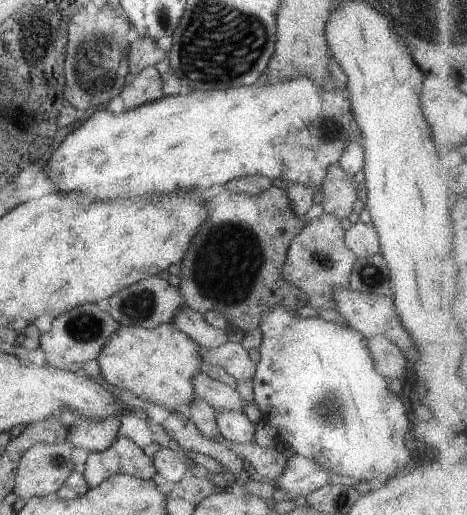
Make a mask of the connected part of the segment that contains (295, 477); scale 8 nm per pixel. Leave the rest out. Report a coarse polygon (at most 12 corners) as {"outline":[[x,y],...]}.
{"outline":[[292,454],[274,481],[289,497],[305,497],[331,473]]}

